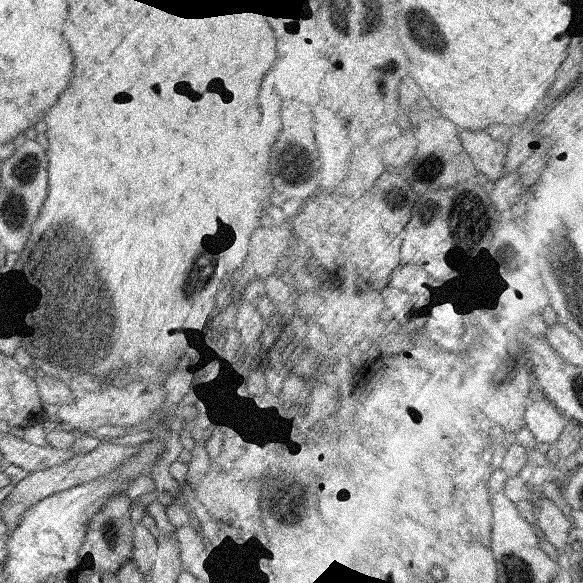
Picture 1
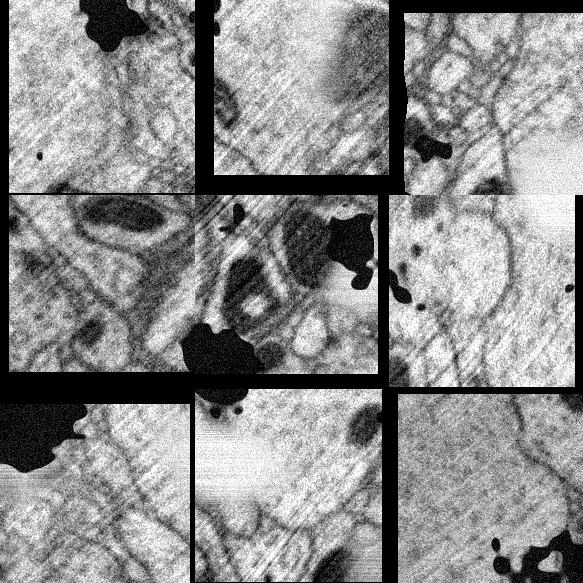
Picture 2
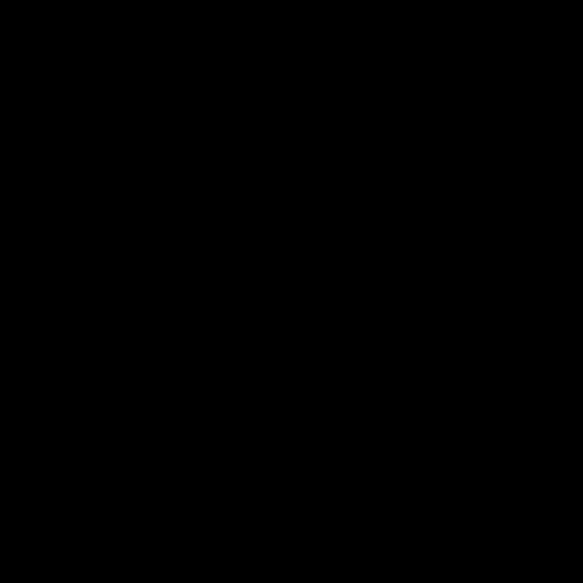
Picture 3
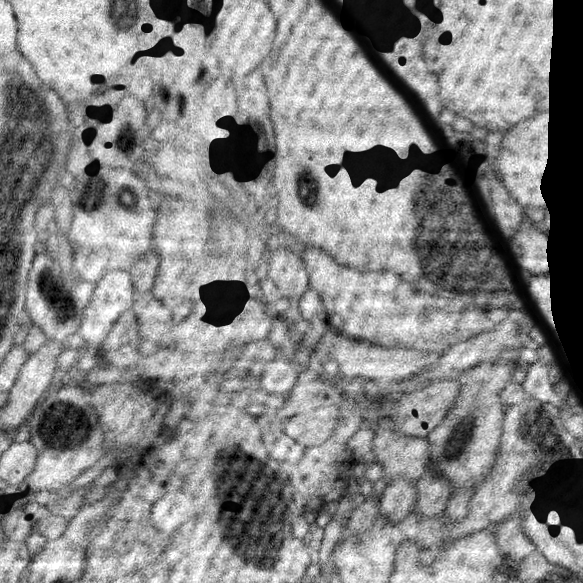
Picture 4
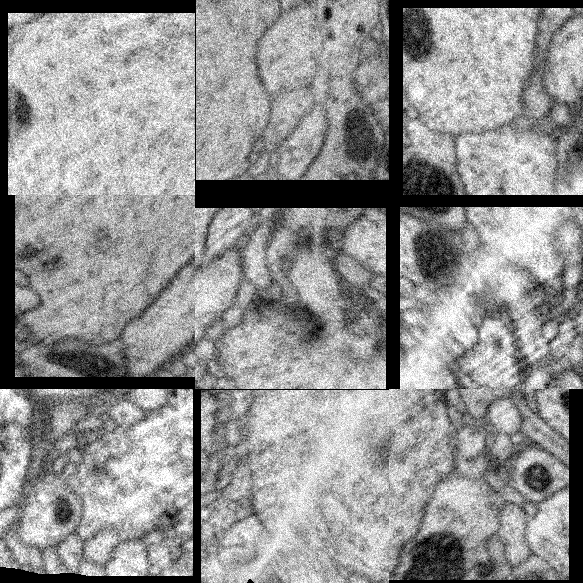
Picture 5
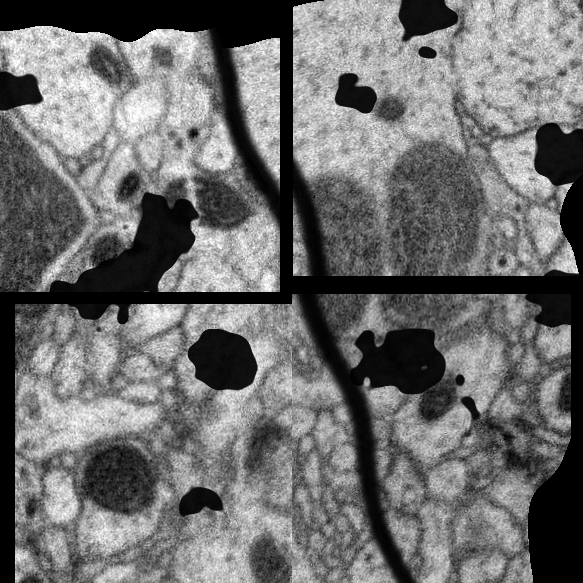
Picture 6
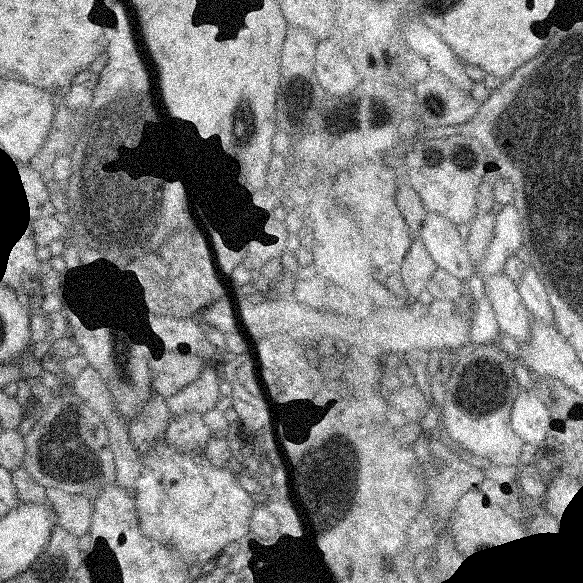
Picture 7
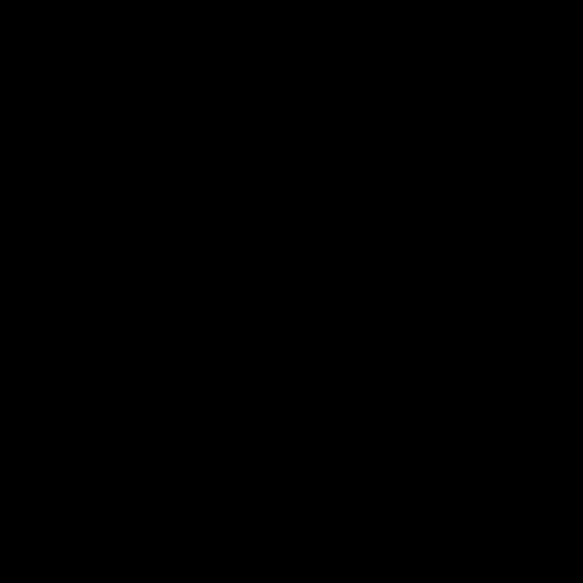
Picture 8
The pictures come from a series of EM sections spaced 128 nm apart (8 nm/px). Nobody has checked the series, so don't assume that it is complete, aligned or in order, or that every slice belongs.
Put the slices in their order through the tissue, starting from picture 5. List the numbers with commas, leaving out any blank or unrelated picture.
5, 2, 1, 4, 7, 6

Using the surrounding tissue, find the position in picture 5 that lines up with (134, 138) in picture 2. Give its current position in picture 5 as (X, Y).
(224, 483)

